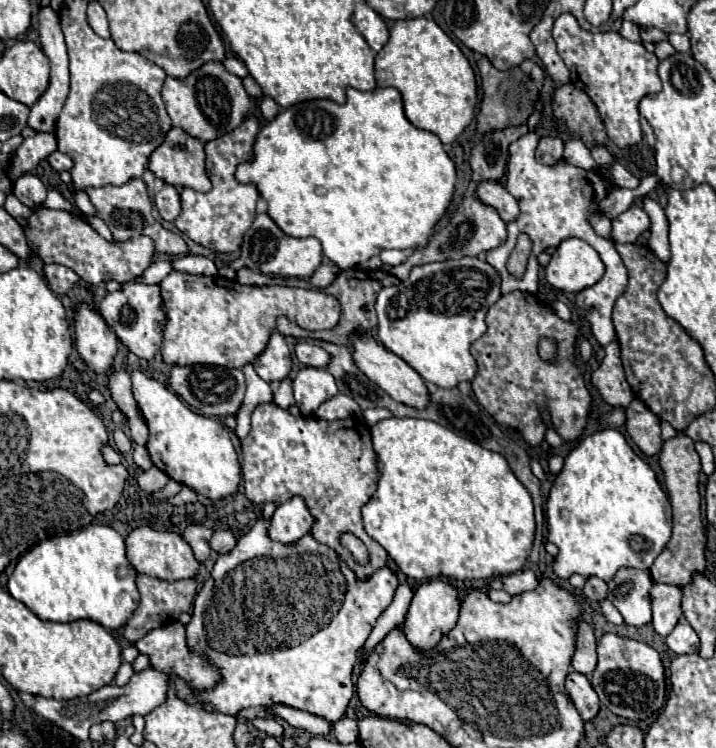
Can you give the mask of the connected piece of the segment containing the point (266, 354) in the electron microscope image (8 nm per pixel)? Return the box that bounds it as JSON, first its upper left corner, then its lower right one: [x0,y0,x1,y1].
[254,332,292,382]

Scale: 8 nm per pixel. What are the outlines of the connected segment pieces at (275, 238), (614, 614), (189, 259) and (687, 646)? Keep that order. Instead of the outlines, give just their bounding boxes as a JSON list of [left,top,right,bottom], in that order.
[[240,214,322,278],[600,598,624,624],[174,254,218,276],[666,624,700,654]]

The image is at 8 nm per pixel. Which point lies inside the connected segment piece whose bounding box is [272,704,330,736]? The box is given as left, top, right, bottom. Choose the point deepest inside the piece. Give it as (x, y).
(315, 725)

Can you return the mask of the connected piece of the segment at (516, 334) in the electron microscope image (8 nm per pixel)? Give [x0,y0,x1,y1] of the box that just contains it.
[470,292,592,446]

